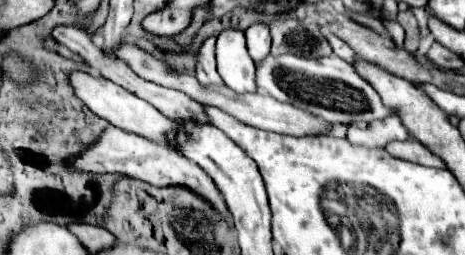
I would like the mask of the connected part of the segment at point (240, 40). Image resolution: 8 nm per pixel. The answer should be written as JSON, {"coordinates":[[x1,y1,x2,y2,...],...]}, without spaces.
{"coordinates":[[225,29,217,37,217,69,227,87,237,93,255,93,255,63,247,53,245,33]]}

